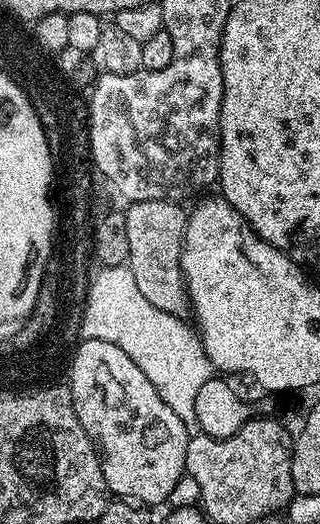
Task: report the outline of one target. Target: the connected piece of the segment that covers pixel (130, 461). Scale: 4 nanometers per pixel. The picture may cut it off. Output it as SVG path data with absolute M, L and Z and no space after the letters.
M82 340L73 349L76 358L71 366L72 406L77 407L82 423L89 429L88 436L98 439L102 448L98 455L102 457L104 482L115 497L125 498L143 506L162 504L174 492L174 487L184 480L186 470L186 451L191 433L186 431L184 422L176 418L172 406L156 394L156 386L144 378L144 370L112 342L103 340Z

